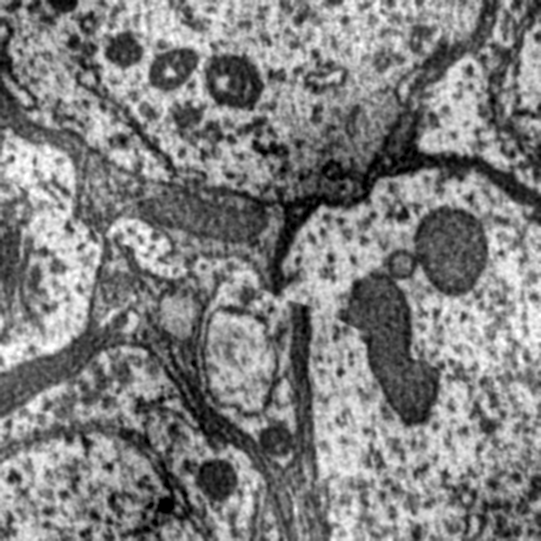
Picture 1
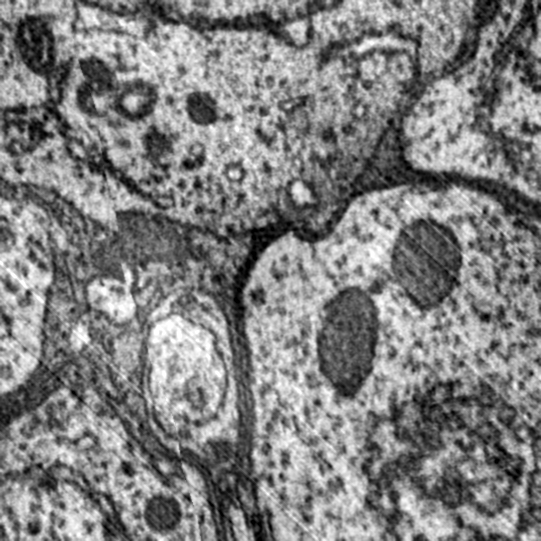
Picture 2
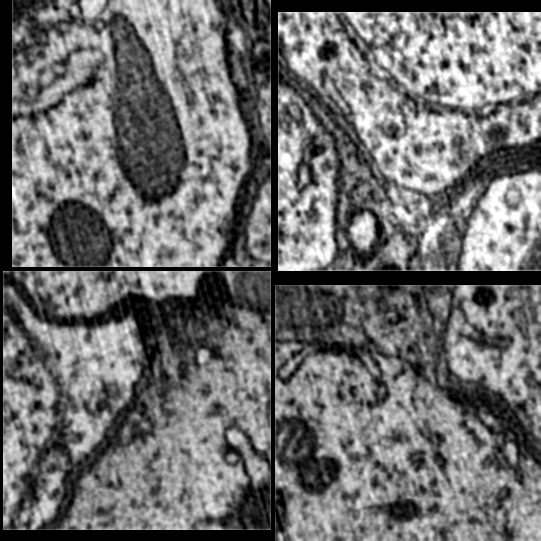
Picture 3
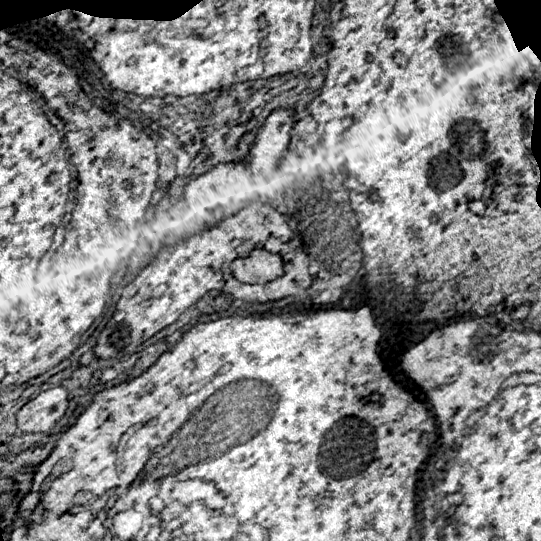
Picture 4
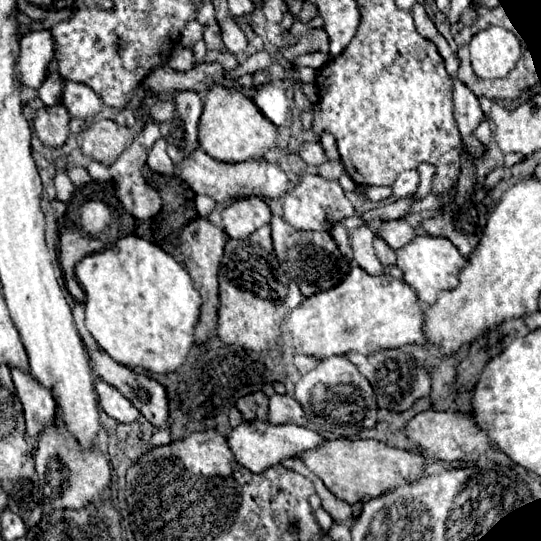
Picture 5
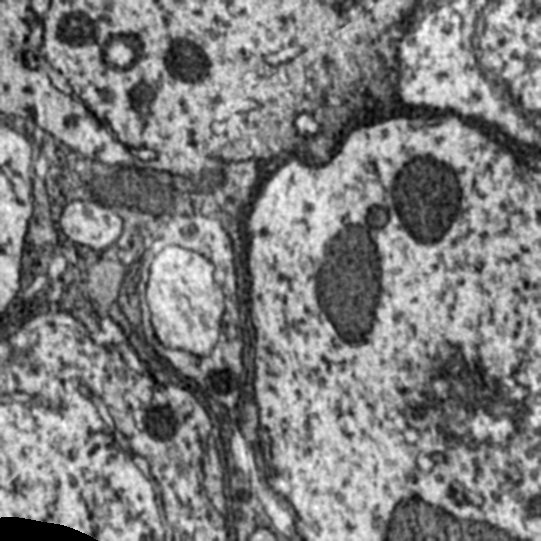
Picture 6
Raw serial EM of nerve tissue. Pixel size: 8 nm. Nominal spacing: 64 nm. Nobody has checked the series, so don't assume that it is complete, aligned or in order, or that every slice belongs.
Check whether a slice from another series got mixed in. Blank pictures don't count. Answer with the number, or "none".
5

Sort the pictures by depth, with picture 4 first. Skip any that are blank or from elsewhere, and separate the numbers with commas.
4, 3, 1, 6, 2

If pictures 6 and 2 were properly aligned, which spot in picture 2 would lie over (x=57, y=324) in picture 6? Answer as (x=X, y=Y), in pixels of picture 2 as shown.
(x=79, y=393)

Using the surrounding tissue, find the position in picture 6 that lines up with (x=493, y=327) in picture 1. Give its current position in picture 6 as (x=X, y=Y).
(x=467, y=280)

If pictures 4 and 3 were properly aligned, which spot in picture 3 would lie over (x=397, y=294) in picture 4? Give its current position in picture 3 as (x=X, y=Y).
(x=195, y=329)

